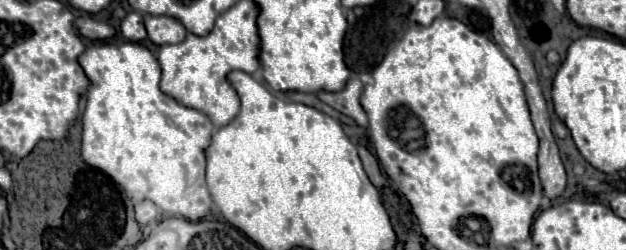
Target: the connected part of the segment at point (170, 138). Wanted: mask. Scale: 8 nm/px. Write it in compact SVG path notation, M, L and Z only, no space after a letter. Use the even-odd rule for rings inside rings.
M102 42L90 44L80 56L86 76L92 80L88 90L88 104L82 114L82 158L106 172L122 193L134 202L150 198L158 208L170 216L184 220L204 220L210 216L212 200L204 180L204 148L210 144L212 120L194 108L188 108L160 90L162 70L152 52L136 42Z

